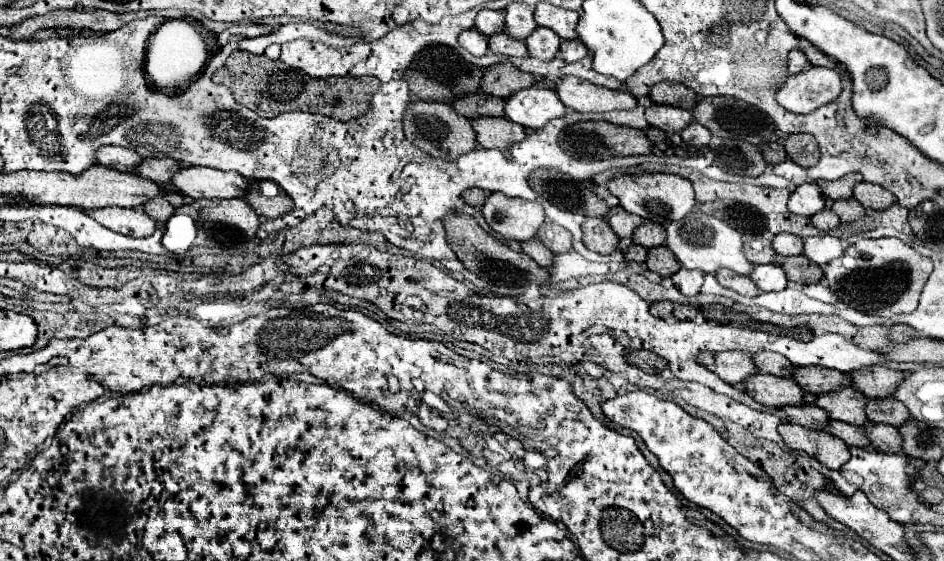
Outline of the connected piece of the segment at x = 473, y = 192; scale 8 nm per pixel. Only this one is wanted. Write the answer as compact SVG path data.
M469 188L469 190L465 190L463 192L463 200L469 204L469 206L475 206L475 208L483 208L483 204L485 204L485 192L483 190L479 190L479 188Z

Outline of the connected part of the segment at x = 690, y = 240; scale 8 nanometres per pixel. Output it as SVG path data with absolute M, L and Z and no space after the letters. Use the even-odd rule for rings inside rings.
M693 210L683 220L671 222L667 226L665 246L675 252L677 260L685 268L689 268L689 270L701 270L705 274L715 274L719 268L729 268L729 270L733 270L737 274L749 276L751 268L755 268L755 264L751 264L745 258L741 232L737 232L727 222L723 222L723 220L715 218L715 216L707 216L707 214L699 212L699 210Z

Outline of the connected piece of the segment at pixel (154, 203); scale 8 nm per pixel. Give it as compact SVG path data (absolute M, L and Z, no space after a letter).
M159 196L159 198L153 198L149 200L143 210L155 220L155 222L167 222L173 214L175 214L175 208L165 200L165 196Z

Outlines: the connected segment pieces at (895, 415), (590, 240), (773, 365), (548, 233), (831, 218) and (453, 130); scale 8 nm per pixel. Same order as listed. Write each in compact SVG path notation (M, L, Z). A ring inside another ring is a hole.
M893 396L889 398L871 398L867 402L867 418L871 422L883 422L889 426L903 426L907 424L907 420L911 420L911 414L907 412L907 406L903 406L899 400L895 400Z
M587 218L583 226L583 244L599 254L613 254L619 246L619 238L611 228L607 228L607 220Z
M759 352L753 358L755 358L755 364L757 364L759 372L773 374L773 376L783 376L783 378L793 378L795 366L785 356L773 354L773 352Z
M545 222L539 230L539 240L549 248L553 250L555 254L563 254L563 252L569 252L573 248L573 236L567 228L559 226L559 224L553 224L553 222Z
M821 210L821 212L817 212L817 214L811 218L811 222L813 222L815 228L819 228L819 230L823 230L823 232L829 232L829 230L833 230L833 228L837 228L837 226L841 224L839 216L837 216L833 210Z
M417 100L409 104L403 116L403 126L405 126L405 136L407 140L411 140L411 144L441 160L457 160L461 154L467 154L477 148L477 136L471 126L471 120L457 114L451 104Z

